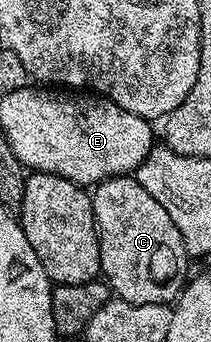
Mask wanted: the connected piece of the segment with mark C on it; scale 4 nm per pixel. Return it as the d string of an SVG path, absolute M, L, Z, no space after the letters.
M132 175L101 181L91 194L100 237L100 271L109 290L119 300L135 305L175 302L189 280L190 258L166 207Z

